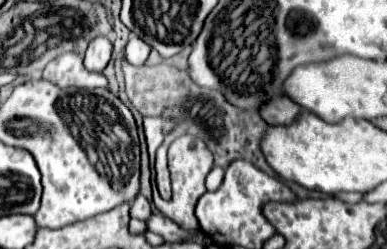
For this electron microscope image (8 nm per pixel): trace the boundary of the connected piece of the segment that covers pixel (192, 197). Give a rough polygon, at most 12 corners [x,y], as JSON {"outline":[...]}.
{"outline":[[194,135],[168,151],[172,199],[154,205],[182,229],[198,229],[194,205],[206,193],[212,153]]}

